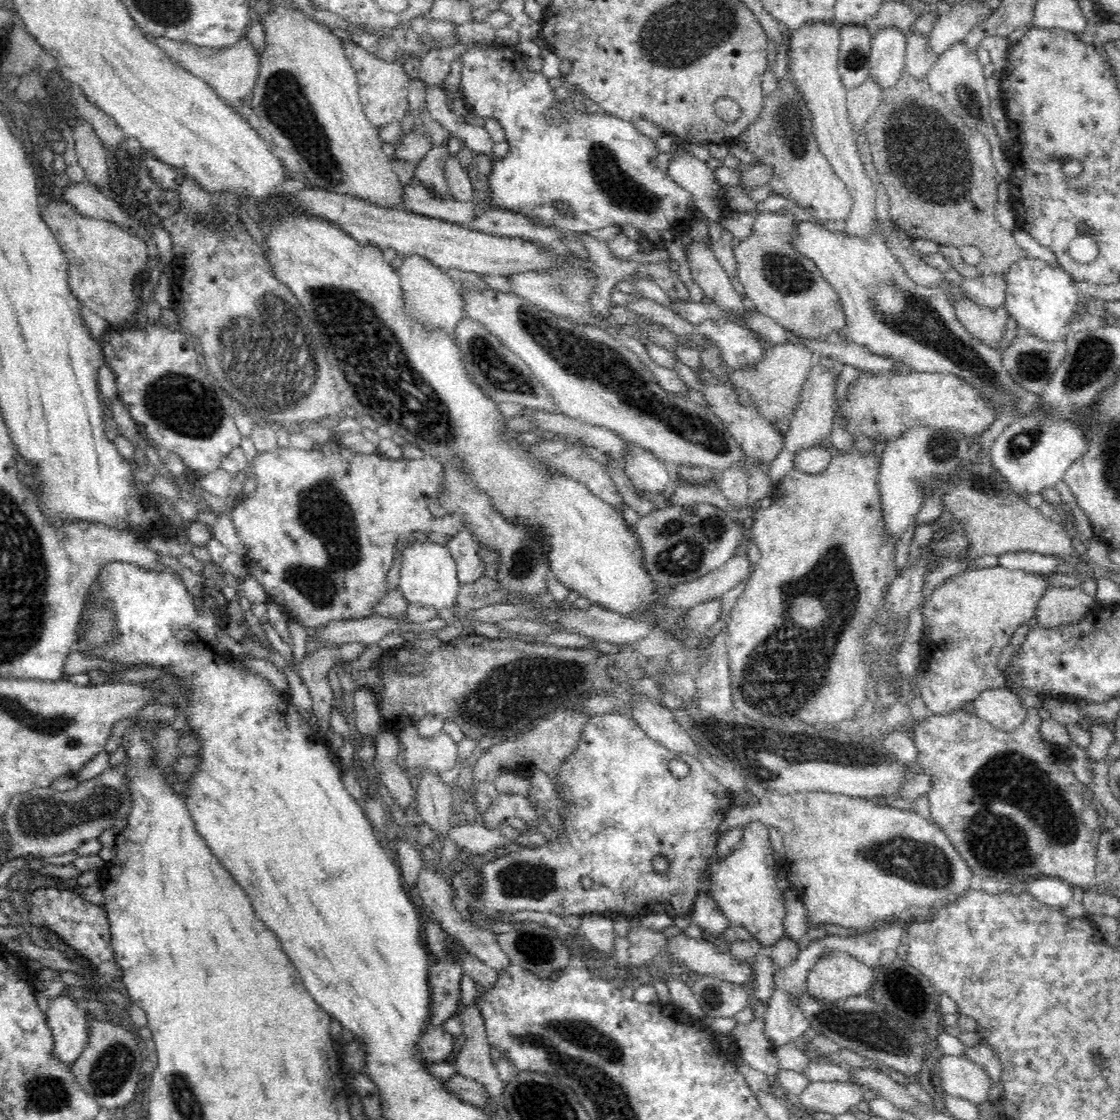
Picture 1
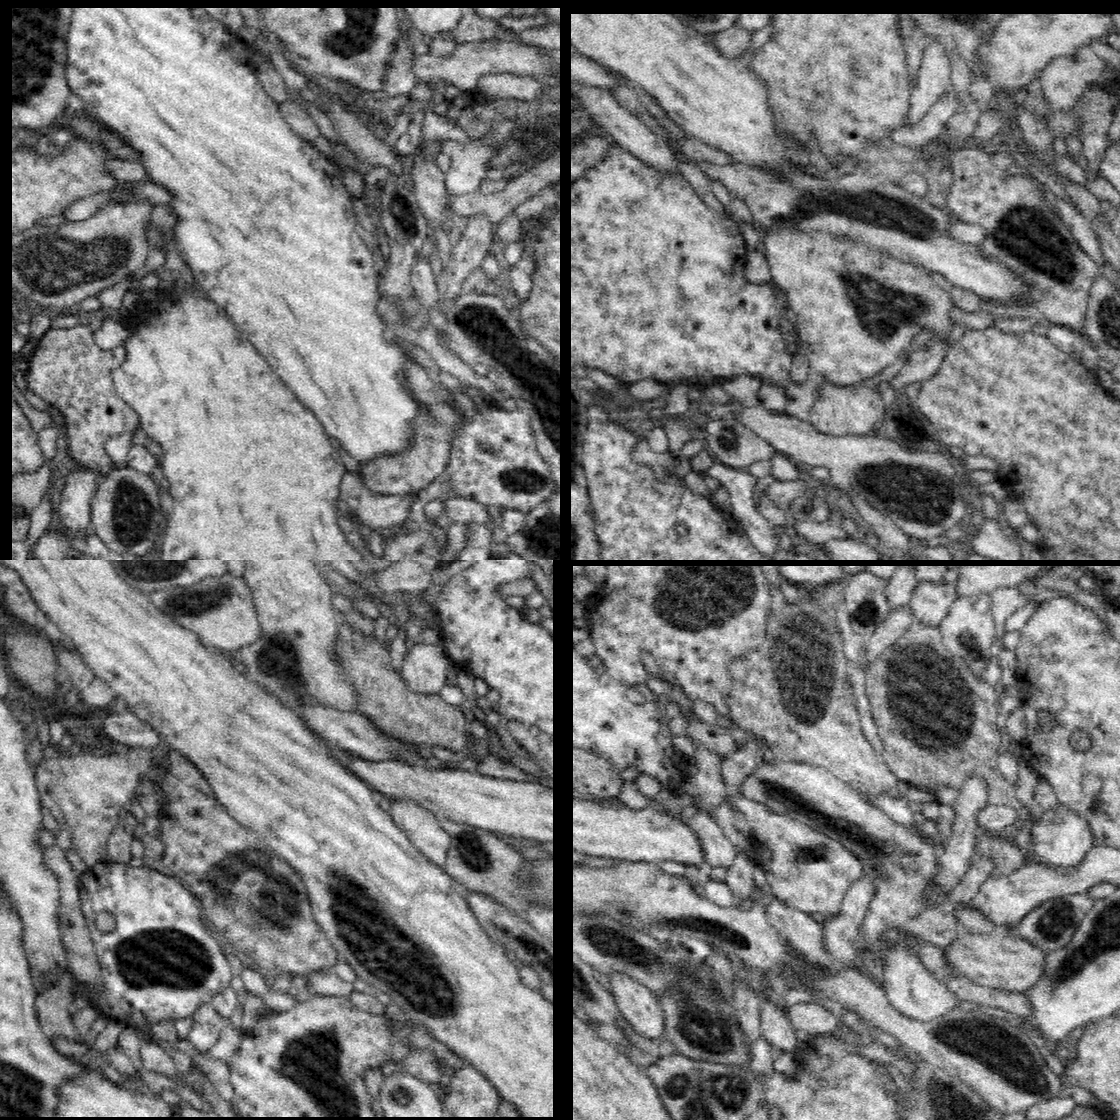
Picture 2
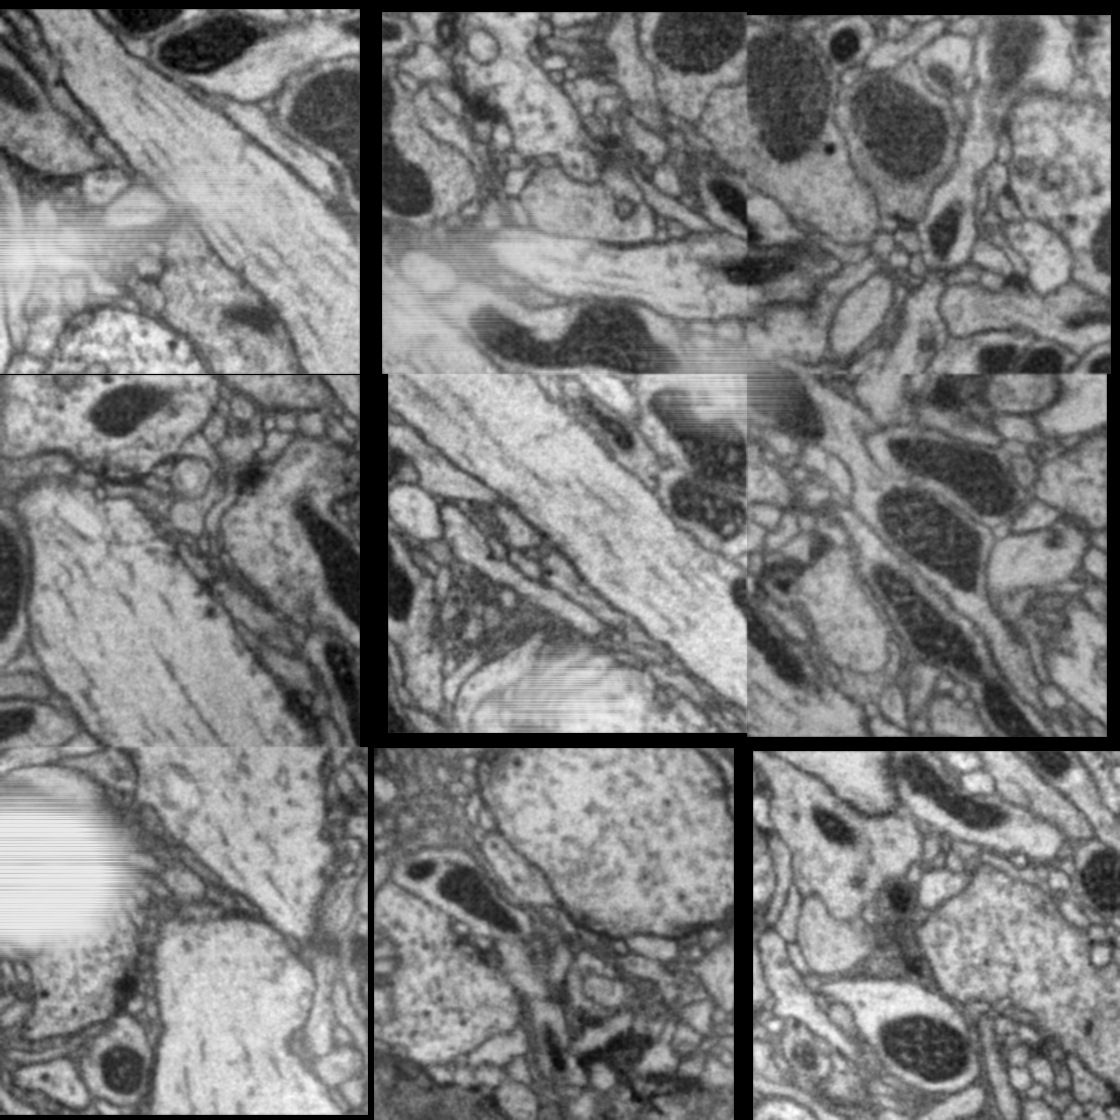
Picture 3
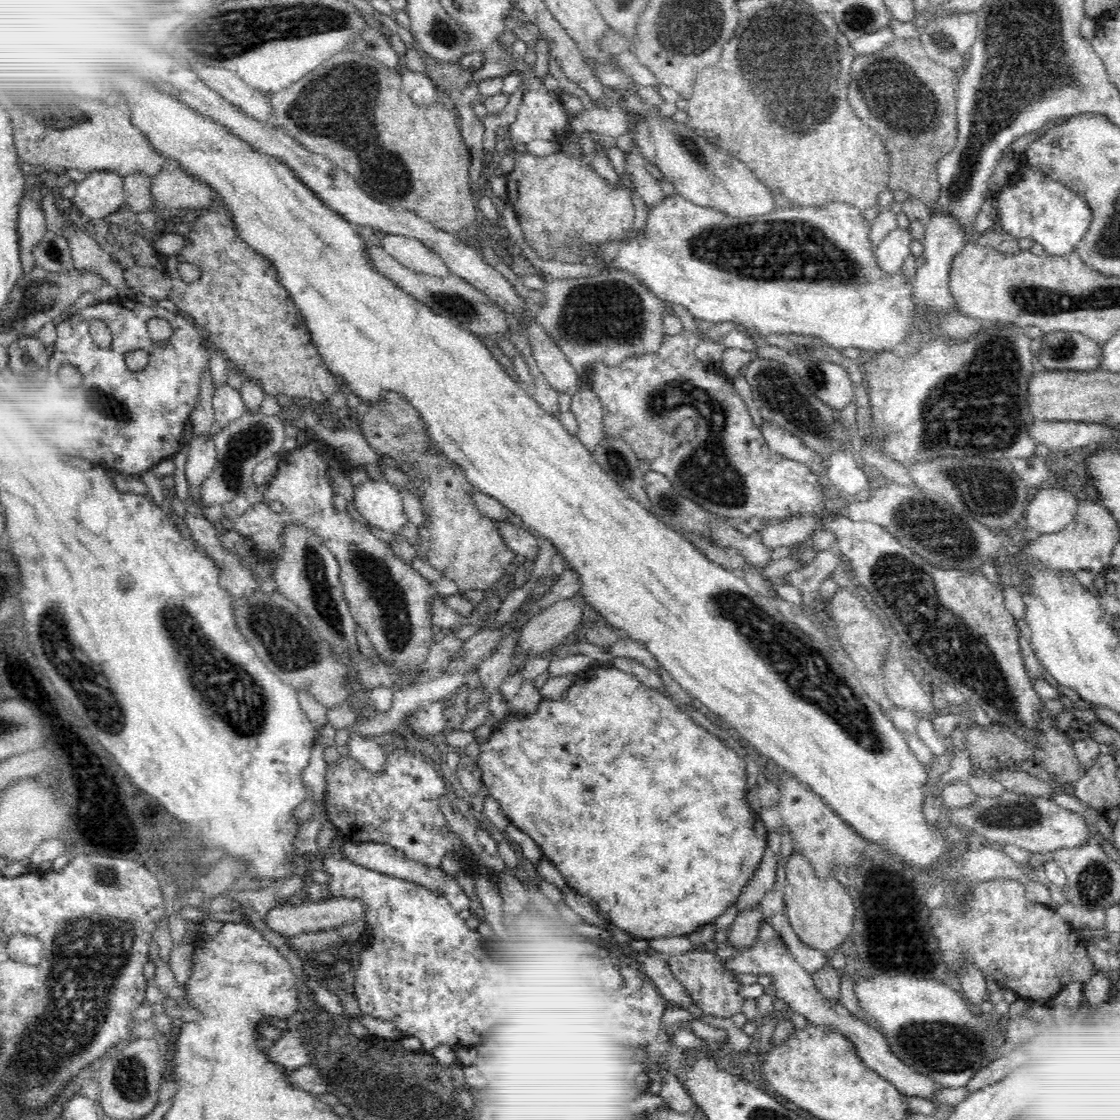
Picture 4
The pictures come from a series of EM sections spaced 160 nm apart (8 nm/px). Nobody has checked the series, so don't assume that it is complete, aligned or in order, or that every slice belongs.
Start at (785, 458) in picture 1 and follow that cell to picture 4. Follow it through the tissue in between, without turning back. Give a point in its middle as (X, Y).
(891, 255)

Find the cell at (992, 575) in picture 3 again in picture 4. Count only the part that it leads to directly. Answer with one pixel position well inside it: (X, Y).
(1085, 545)

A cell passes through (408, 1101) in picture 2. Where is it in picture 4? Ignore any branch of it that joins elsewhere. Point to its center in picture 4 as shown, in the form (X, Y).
(379, 503)

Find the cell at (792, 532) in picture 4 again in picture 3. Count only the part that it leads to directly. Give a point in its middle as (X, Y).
(748, 536)

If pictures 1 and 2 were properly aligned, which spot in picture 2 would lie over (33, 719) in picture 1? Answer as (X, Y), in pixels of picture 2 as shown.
(45, 167)

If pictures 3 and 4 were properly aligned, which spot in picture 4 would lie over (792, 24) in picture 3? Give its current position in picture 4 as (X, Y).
(801, 9)

